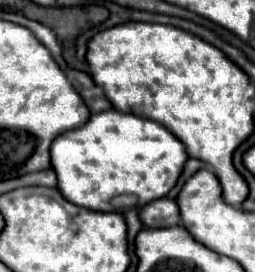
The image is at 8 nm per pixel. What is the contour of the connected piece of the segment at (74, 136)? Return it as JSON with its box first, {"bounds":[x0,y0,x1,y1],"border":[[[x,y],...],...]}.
{"bounds":[51,109,187,211],"border":[[[115,109],[91,115],[83,127],[61,133],[51,145],[51,167],[57,173],[57,189],[67,201],[73,201],[73,205],[91,211],[113,211],[109,201],[123,193],[137,195],[137,205],[141,207],[149,201],[165,197],[177,183],[185,161],[187,153],[183,143],[177,141],[177,137],[173,137],[173,133],[169,133],[163,125]]]}

